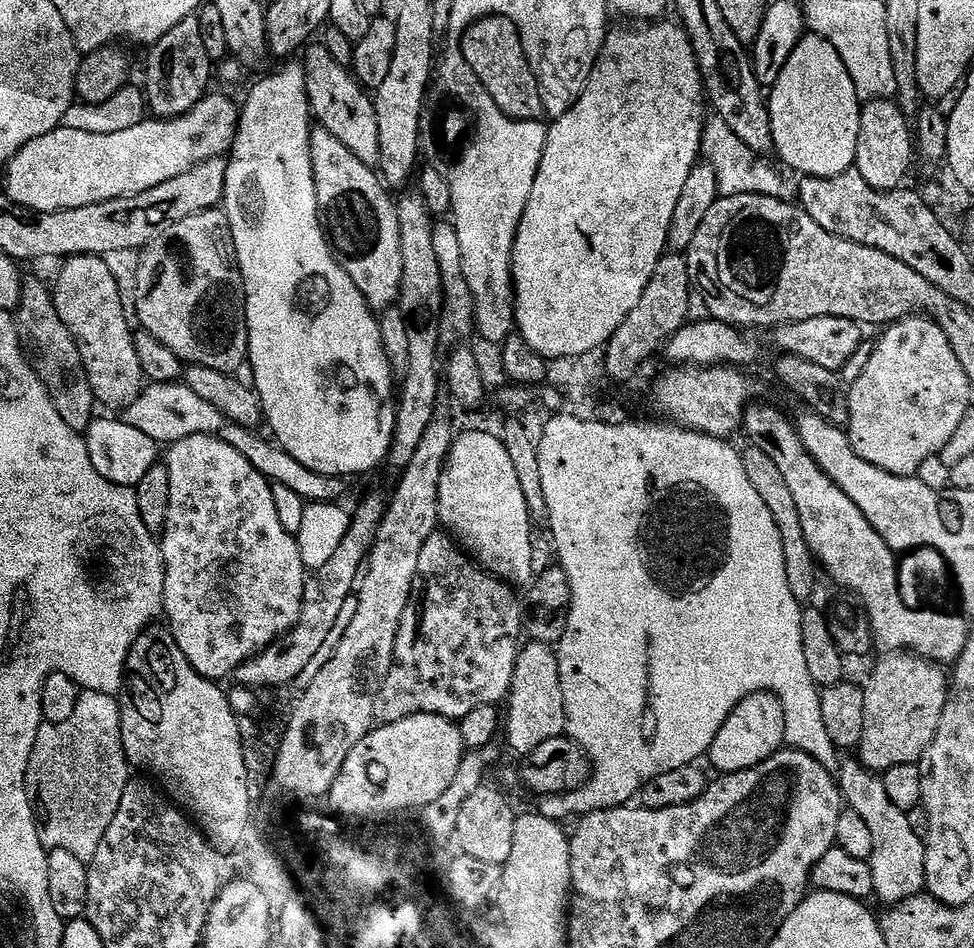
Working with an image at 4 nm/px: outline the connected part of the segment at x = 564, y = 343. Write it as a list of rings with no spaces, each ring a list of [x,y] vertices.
[[[668,18],[659,22],[636,22],[628,27],[632,28],[613,27],[609,31],[600,51],[600,59],[596,61],[588,85],[584,87],[584,93],[569,112],[562,114],[562,118],[558,118],[550,126],[542,162],[534,178],[534,190],[530,194],[530,202],[526,202],[526,210],[522,214],[522,222],[518,226],[514,242],[512,283],[516,285],[516,328],[519,336],[547,361],[605,347],[618,326],[626,322],[626,314],[630,314],[630,310],[638,306],[638,301],[642,299],[642,290],[646,290],[646,282],[650,282],[654,275],[654,266],[658,266],[669,247],[668,231],[674,206],[681,197],[682,186],[701,155],[700,138],[704,133],[705,116],[700,102],[702,104],[705,99],[705,92],[690,38],[679,23],[671,24]]]

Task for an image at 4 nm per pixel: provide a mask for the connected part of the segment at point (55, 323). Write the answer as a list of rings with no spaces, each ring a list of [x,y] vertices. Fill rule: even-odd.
[[[25,279],[21,286],[21,302],[14,311],[14,319],[16,332],[20,336],[20,347],[26,350],[33,371],[48,387],[48,393],[54,402],[54,410],[62,414],[70,430],[81,434],[87,433],[98,411],[96,395],[90,390],[86,366],[82,366],[82,354],[70,330],[66,330],[66,322],[58,318],[58,306],[53,289],[49,285],[47,288],[40,280]]]

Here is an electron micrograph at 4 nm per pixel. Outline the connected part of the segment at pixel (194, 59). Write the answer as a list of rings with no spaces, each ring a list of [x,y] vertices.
[[[199,15],[186,18],[163,36],[156,44],[151,45],[148,56],[148,77],[142,83],[146,93],[146,108],[153,117],[162,120],[173,120],[198,106],[204,96],[209,95],[208,83],[214,80],[214,62],[206,54],[202,42],[202,26]]]

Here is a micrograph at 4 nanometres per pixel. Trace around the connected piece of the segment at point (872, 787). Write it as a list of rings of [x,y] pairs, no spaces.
[[[845,759],[838,769],[838,783],[843,803],[854,810],[854,814],[859,814],[866,827],[870,830],[870,835],[874,841],[874,850],[868,859],[870,874],[873,878],[872,890],[875,899],[881,900],[881,905],[891,906],[900,904],[906,898],[914,898],[925,891],[924,883],[926,882],[926,850],[924,841],[915,835],[909,827],[909,821],[906,812],[903,812],[890,798],[886,795],[884,781],[877,773],[870,771],[860,763],[859,759]]]

